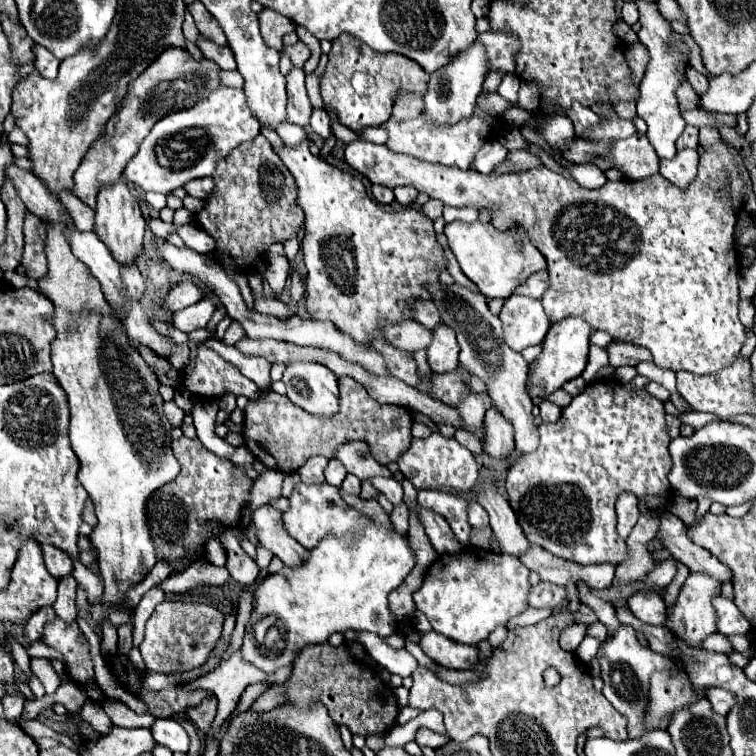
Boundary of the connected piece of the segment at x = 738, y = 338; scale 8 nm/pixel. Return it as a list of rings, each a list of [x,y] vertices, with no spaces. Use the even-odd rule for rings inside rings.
[[[364,140],[346,146],[346,162],[372,184],[388,188],[414,186],[418,192],[426,192],[430,198],[438,198],[448,206],[472,206],[478,212],[490,210],[490,220],[500,232],[522,228],[548,260],[550,286],[542,296],[542,306],[552,324],[568,316],[580,316],[592,330],[602,330],[614,340],[648,348],[656,366],[674,372],[686,370],[698,376],[716,374],[720,368],[732,364],[746,342],[744,326],[738,320],[740,264],[738,252],[734,250],[734,224],[742,206],[744,180],[734,154],[724,142],[700,150],[698,178],[688,190],[678,190],[660,174],[646,180],[606,182],[602,188],[588,190],[574,178],[562,176],[546,166],[520,174],[484,176],[476,170],[460,172],[460,168],[428,164]]]

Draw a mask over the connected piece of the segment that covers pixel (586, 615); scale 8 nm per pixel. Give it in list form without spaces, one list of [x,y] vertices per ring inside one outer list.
[[[580,604],[578,606],[578,610],[572,610],[570,612],[572,614],[572,620],[576,622],[576,624],[592,624],[592,622],[596,622],[598,618],[596,618],[596,614],[594,614],[594,610],[590,608],[590,606],[586,606],[586,604]]]

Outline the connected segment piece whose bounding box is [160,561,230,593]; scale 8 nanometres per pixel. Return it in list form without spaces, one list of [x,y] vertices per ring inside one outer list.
[[[196,561],[183,573],[173,573],[160,583],[165,593],[181,593],[202,585],[221,586],[228,582],[230,574],[226,567],[217,567],[207,561]]]

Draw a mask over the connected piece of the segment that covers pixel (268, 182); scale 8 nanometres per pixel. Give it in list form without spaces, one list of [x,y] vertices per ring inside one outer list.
[[[258,134],[220,160],[212,180],[216,188],[204,200],[204,208],[196,212],[196,222],[216,240],[212,254],[224,268],[246,276],[258,274],[258,268],[266,264],[266,246],[292,238],[304,224],[304,212],[296,202],[294,176],[272,150],[270,142]]]

